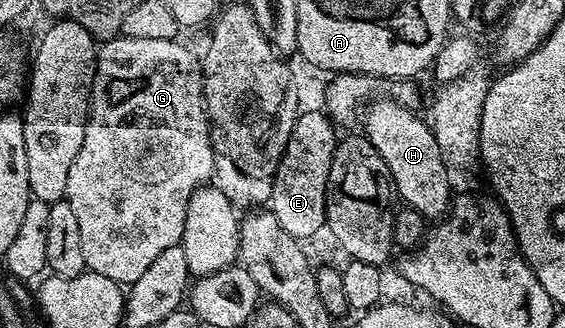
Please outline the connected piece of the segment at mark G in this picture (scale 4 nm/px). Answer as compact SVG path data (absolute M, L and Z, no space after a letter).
M115 37L109 39L108 42L101 42L98 47L98 58L96 60L96 72L94 73L94 85L92 86L92 103L88 107L88 123L86 125L86 137L82 137L82 149L78 149L78 157L74 157L74 165L70 165L70 177L66 181L66 189L68 194L66 202L70 205L70 209L74 209L74 213L78 216L78 230L82 233L82 254L86 257L86 268L94 273L102 273L102 277L110 277L116 283L121 285L131 285L134 281L138 281L138 277L142 277L142 273L146 273L146 269L150 267L150 261L154 261L154 257L158 257L158 253L162 253L162 249L177 246L184 232L184 222L186 221L186 205L192 192L197 186L205 181L213 178L216 170L216 153L212 150L212 136L208 129L208 110L204 104L204 69L198 55L195 55L188 47L183 47L180 41L176 39L167 39L166 41L145 41L138 37Z

